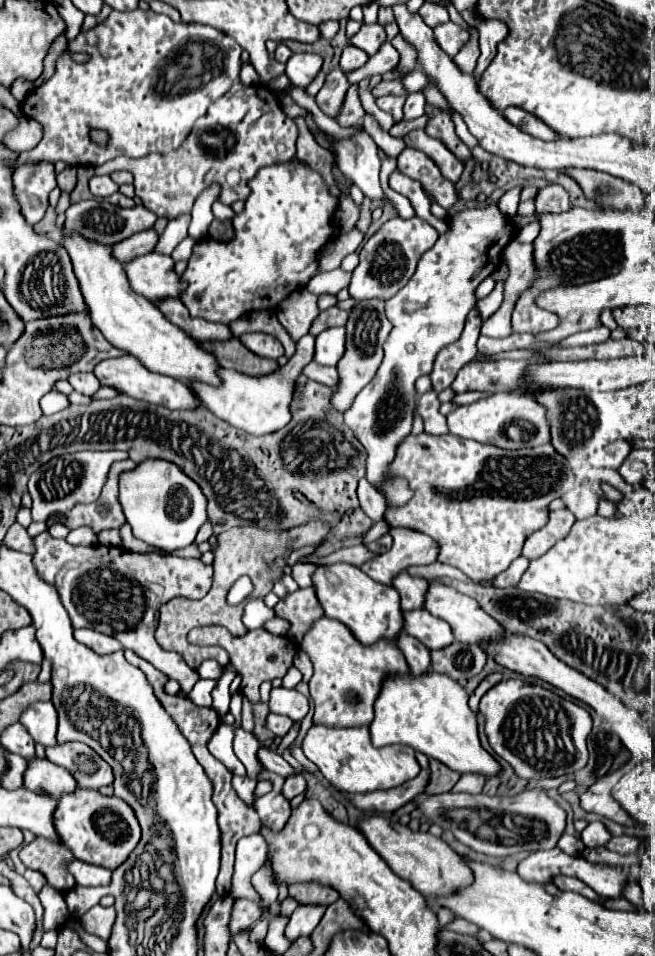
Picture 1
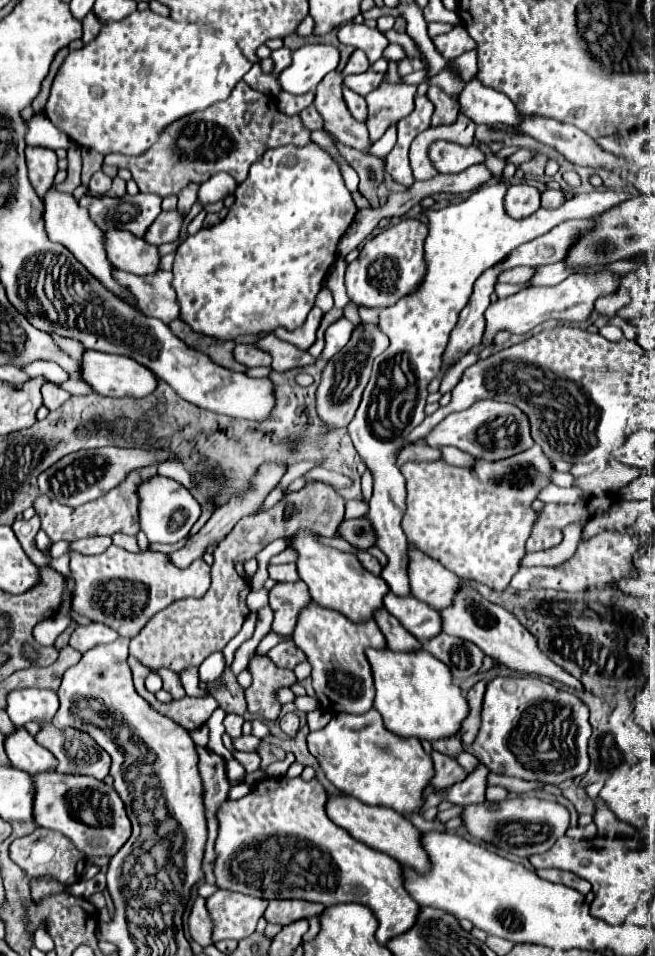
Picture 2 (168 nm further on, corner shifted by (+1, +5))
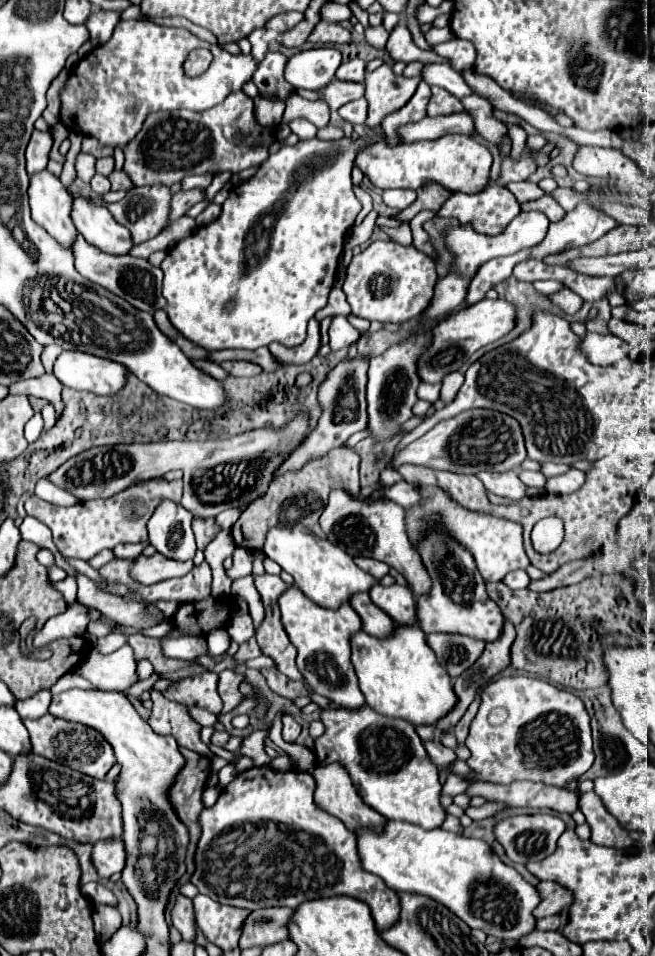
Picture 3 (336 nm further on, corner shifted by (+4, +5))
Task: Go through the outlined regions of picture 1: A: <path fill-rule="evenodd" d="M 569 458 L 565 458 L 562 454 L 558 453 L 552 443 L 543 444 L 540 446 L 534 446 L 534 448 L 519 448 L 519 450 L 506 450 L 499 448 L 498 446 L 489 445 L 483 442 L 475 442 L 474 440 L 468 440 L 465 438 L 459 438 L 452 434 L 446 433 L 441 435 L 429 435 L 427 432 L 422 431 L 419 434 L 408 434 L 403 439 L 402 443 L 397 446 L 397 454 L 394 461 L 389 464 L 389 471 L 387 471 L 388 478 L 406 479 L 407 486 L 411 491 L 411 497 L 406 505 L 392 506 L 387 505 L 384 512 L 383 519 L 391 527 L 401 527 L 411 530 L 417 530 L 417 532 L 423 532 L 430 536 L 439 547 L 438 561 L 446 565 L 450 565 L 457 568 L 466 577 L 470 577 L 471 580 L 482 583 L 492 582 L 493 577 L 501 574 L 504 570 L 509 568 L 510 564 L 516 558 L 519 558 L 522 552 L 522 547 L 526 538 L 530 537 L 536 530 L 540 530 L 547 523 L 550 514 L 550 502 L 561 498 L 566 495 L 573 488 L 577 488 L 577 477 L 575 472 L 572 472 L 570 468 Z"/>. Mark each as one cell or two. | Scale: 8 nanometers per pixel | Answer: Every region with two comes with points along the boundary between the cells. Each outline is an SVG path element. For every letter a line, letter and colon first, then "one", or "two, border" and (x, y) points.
A: one

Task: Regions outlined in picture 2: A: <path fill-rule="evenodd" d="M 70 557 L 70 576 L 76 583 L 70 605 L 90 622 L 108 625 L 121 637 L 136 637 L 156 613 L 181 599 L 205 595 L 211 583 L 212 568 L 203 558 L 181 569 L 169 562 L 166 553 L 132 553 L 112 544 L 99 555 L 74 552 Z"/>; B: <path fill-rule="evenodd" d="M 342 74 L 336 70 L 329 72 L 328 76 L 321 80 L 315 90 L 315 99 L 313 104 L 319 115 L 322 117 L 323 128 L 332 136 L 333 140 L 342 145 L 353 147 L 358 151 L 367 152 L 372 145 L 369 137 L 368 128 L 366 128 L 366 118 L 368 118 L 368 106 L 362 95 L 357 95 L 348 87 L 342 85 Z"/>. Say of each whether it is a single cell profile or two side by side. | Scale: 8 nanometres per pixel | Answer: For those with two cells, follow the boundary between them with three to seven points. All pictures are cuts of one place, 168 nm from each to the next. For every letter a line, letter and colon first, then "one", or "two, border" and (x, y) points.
A: one
B: two, border (344, 87), (341, 90), (341, 94), (346, 108), (354, 118), (365, 122)

